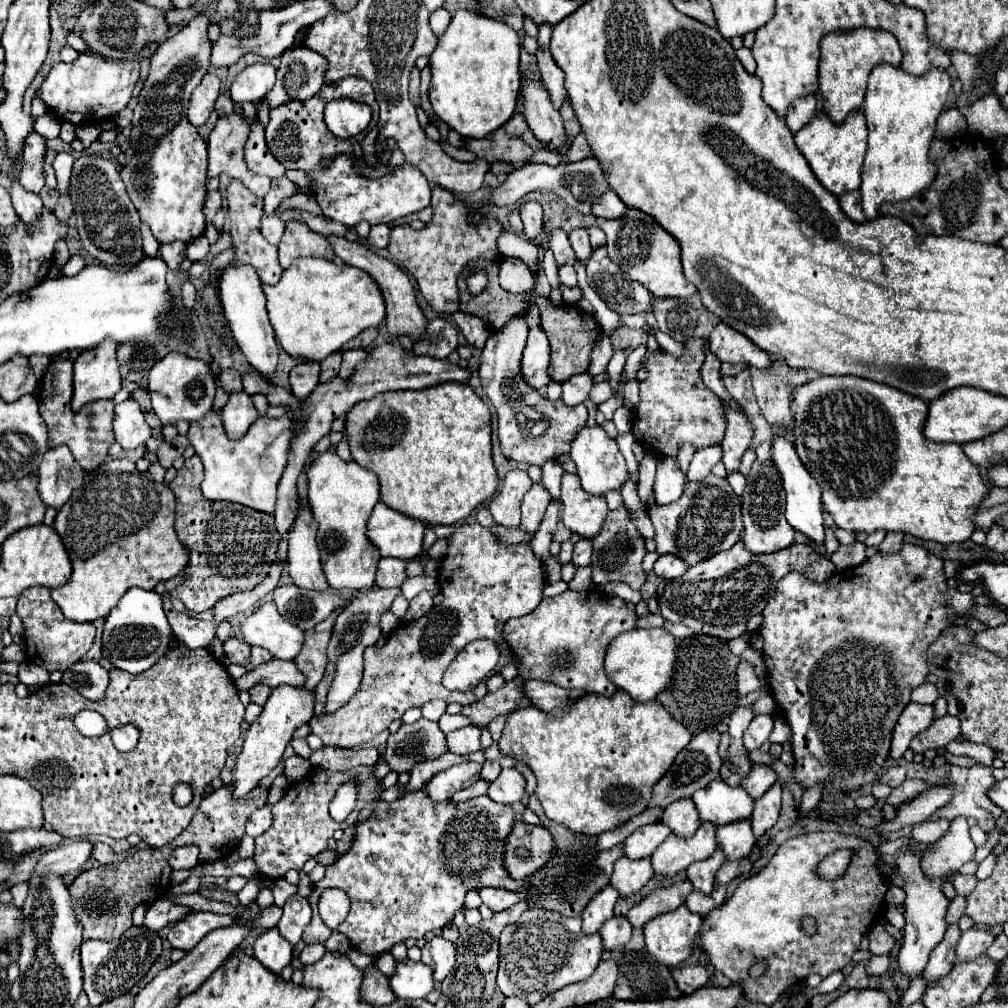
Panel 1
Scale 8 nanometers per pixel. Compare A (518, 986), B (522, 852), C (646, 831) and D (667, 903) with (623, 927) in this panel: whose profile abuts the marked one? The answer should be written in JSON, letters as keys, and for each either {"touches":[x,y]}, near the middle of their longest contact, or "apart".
{"A":{"touches":[601,939]},"B":"apart","C":"apart","D":{"touches":[629,921]}}

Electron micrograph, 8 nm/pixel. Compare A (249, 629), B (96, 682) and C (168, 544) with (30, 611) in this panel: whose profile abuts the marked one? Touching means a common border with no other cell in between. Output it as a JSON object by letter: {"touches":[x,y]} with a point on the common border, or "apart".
{"A":"apart","B":{"touches":[73,663]},"C":{"touches":[64,613]}}

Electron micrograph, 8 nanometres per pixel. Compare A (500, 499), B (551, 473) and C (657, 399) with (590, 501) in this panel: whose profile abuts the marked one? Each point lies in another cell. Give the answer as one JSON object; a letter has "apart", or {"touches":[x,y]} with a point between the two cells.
{"A":"apart","B":{"touches":[560,486]},"C":"apart"}

